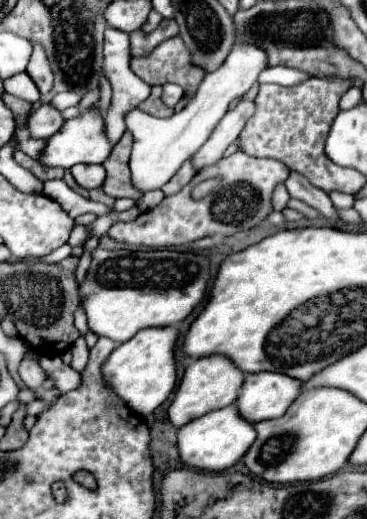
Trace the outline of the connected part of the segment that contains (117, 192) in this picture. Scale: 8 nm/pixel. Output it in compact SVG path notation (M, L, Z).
M125 132L123 138L113 148L111 158L105 162L107 178L105 178L103 190L113 198L131 198L135 200L135 204L139 204L141 192L137 192L137 188L133 188L131 184L129 150L131 150L131 134Z

